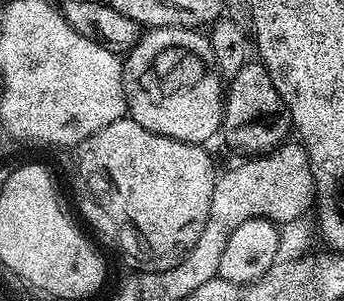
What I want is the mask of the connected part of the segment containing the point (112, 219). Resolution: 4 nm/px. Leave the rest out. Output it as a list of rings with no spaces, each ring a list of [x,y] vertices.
[[[131,117],[94,131],[90,139],[75,146],[76,197],[80,200],[80,213],[109,241],[117,245],[128,257],[137,261],[145,270],[174,267],[198,243],[206,219],[210,219],[210,199],[214,199],[214,187],[218,168],[212,162],[204,145],[182,143],[154,131],[146,131]]]

